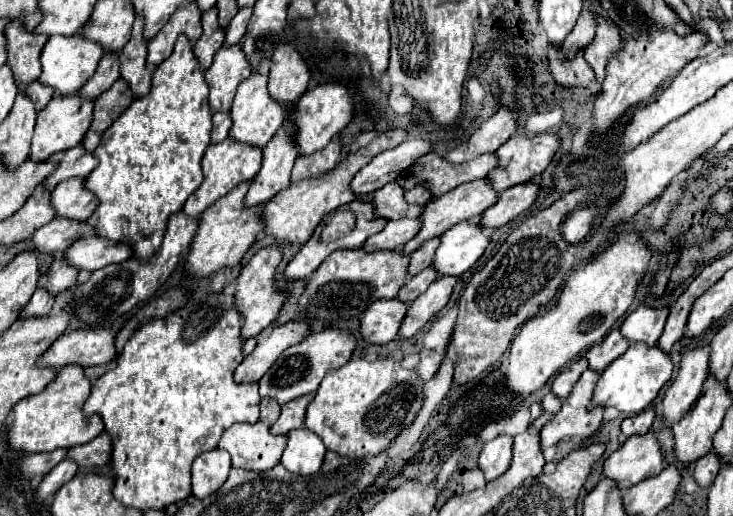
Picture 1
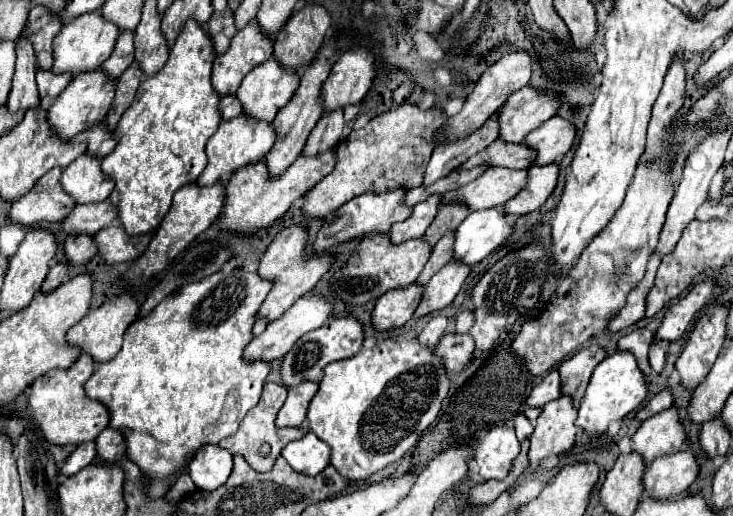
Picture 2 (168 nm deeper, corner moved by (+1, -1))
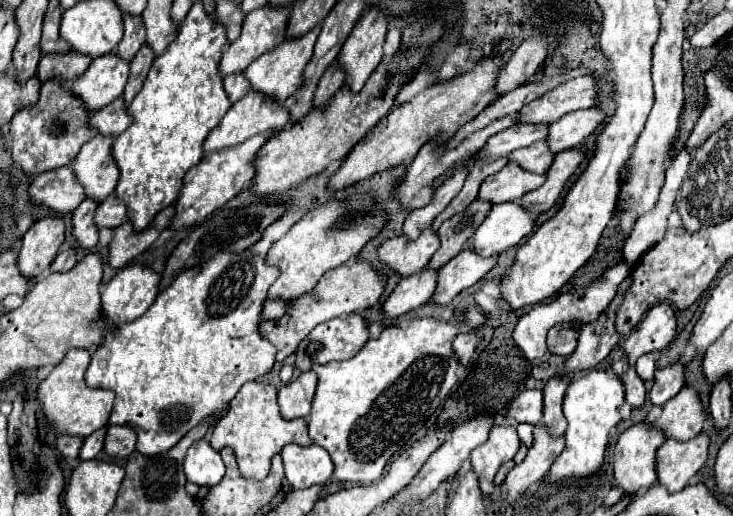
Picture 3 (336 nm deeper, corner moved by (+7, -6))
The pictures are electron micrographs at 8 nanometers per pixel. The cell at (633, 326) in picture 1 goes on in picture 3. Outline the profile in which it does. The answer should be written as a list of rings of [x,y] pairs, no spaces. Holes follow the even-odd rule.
[[[613,363],[611,367],[625,383],[625,401],[631,407],[641,407],[645,403],[645,387],[643,387],[643,379],[637,375],[635,367],[629,363]]]

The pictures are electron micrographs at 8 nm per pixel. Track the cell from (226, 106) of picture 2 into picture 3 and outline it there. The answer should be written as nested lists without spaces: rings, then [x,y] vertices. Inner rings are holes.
[[[235,73],[235,75],[229,75],[225,81],[225,93],[229,97],[231,103],[237,103],[241,97],[245,97],[249,93],[249,83],[245,83],[245,77],[243,73]]]

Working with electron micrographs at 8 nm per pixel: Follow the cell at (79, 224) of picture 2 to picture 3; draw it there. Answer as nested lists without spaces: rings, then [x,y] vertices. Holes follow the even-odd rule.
[[[109,195],[109,199],[99,203],[97,209],[95,209],[95,225],[97,225],[97,229],[103,229],[103,227],[115,229],[125,221],[125,217],[127,217],[127,207],[115,195]]]

